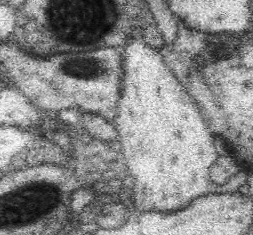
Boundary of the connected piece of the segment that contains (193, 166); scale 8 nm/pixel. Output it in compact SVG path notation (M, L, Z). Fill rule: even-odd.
M137 33L119 53L123 54L123 74L113 123L122 144L125 173L135 178L135 196L131 196L135 198L135 208L139 212L171 212L183 208L194 198L223 192L221 186L208 177L209 168L220 156L214 145L215 136L209 132L211 129L203 121L194 98L166 66L159 49L151 48L149 41ZM189 176L193 178L195 192L189 188L189 196L167 196L169 192L181 192L179 188L187 192L187 186L191 186Z

